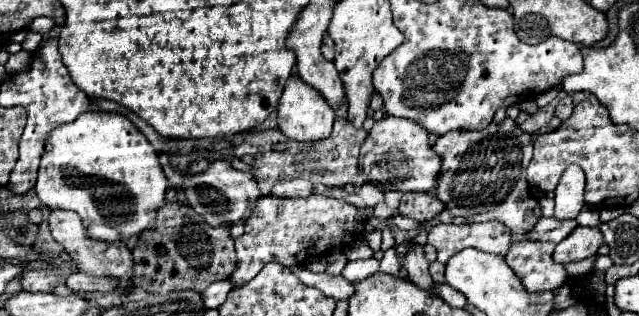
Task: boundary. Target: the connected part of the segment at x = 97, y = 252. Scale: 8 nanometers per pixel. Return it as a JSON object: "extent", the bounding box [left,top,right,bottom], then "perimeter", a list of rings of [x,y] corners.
{"extent":[50,211,132,291],"perimeter":[[[50,211],[50,231],[52,237],[64,247],[64,251],[70,255],[70,259],[76,263],[78,271],[88,273],[92,277],[112,277],[118,281],[118,289],[132,291],[132,253],[124,243],[106,243],[106,241],[94,241],[86,237],[82,219],[72,211]]]}

